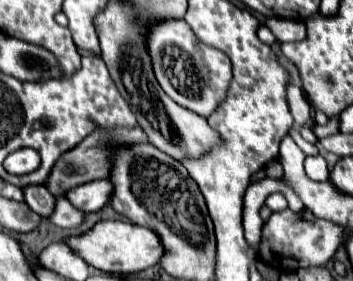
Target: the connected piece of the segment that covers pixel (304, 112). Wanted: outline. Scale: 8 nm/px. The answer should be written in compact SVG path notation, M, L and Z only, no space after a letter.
M289 84L287 86L287 100L289 100L291 114L295 118L293 128L299 130L307 122L307 118L311 118L311 106L307 102L307 96L303 94L303 88L297 86L297 84Z

